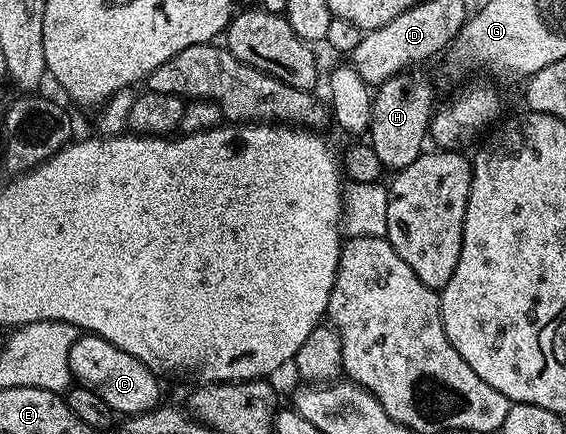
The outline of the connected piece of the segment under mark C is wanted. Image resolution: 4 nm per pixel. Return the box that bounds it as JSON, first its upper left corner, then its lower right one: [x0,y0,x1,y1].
[69,334,162,417]

